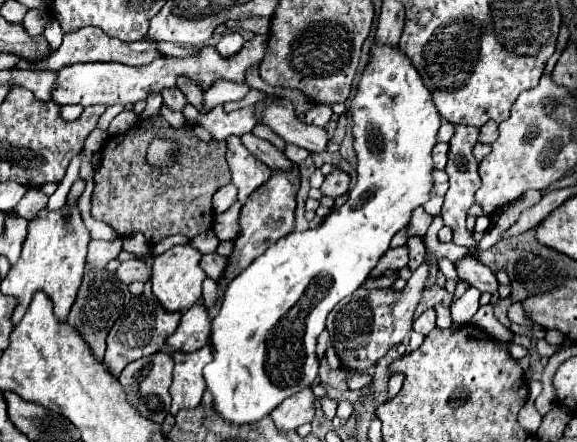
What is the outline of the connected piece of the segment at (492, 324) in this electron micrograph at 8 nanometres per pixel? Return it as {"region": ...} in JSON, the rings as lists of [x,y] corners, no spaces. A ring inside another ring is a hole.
{"region":[[[491,304],[480,306],[477,313],[473,316],[470,323],[478,326],[482,331],[499,339],[499,341],[513,342],[520,344],[527,350],[532,348],[531,341],[524,335],[518,335],[511,332],[508,328],[504,327],[495,317],[493,307]]]}

